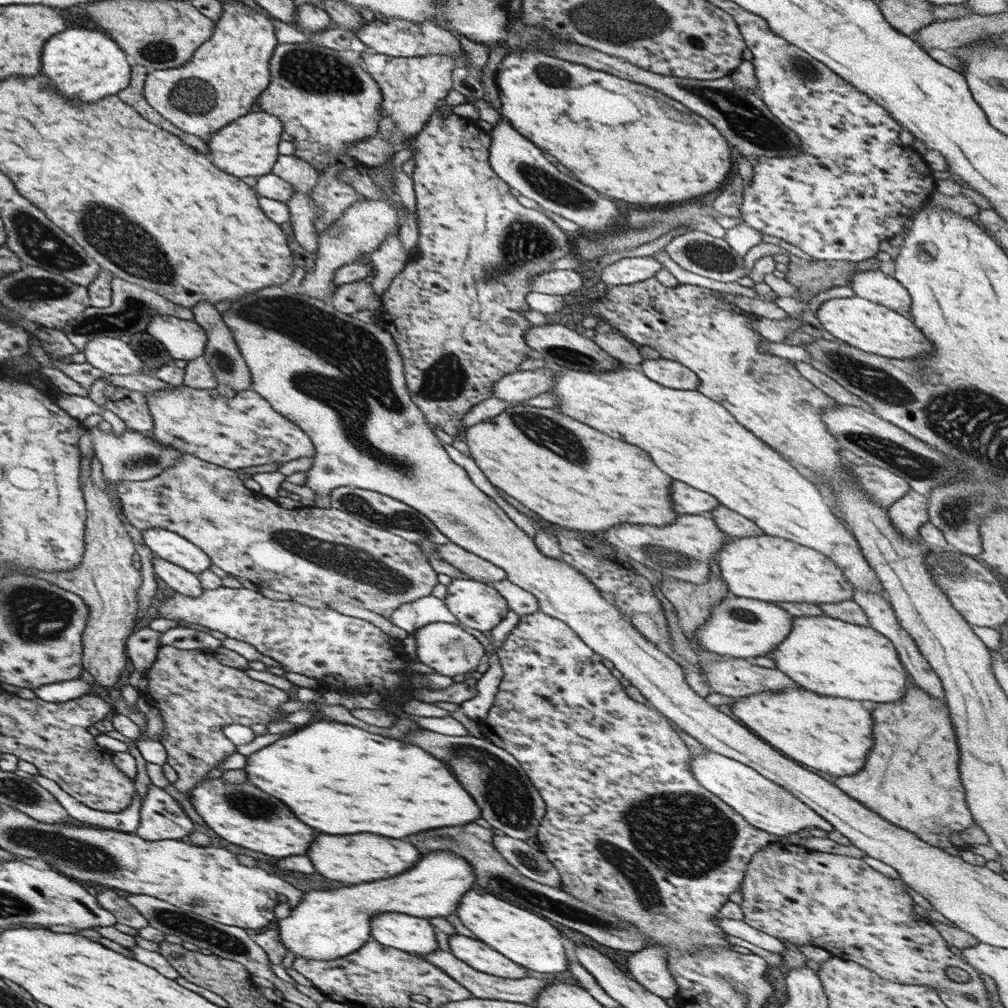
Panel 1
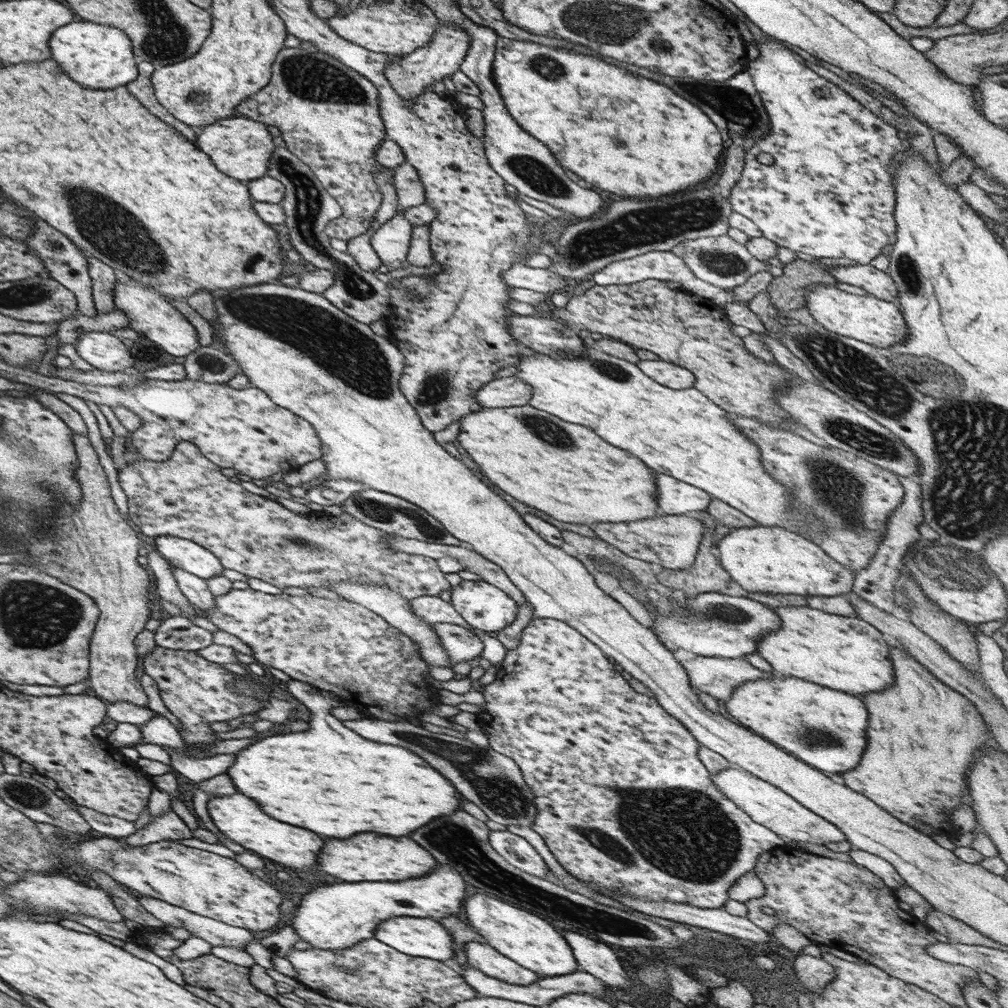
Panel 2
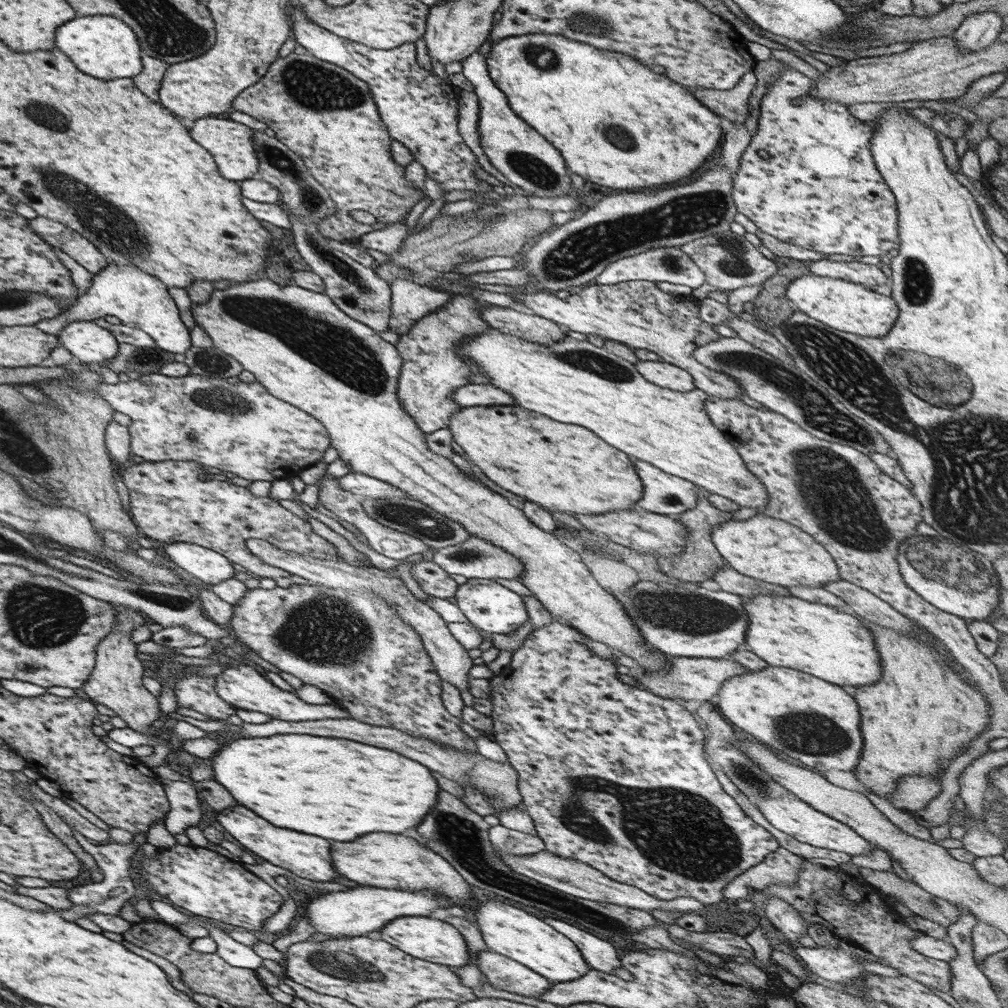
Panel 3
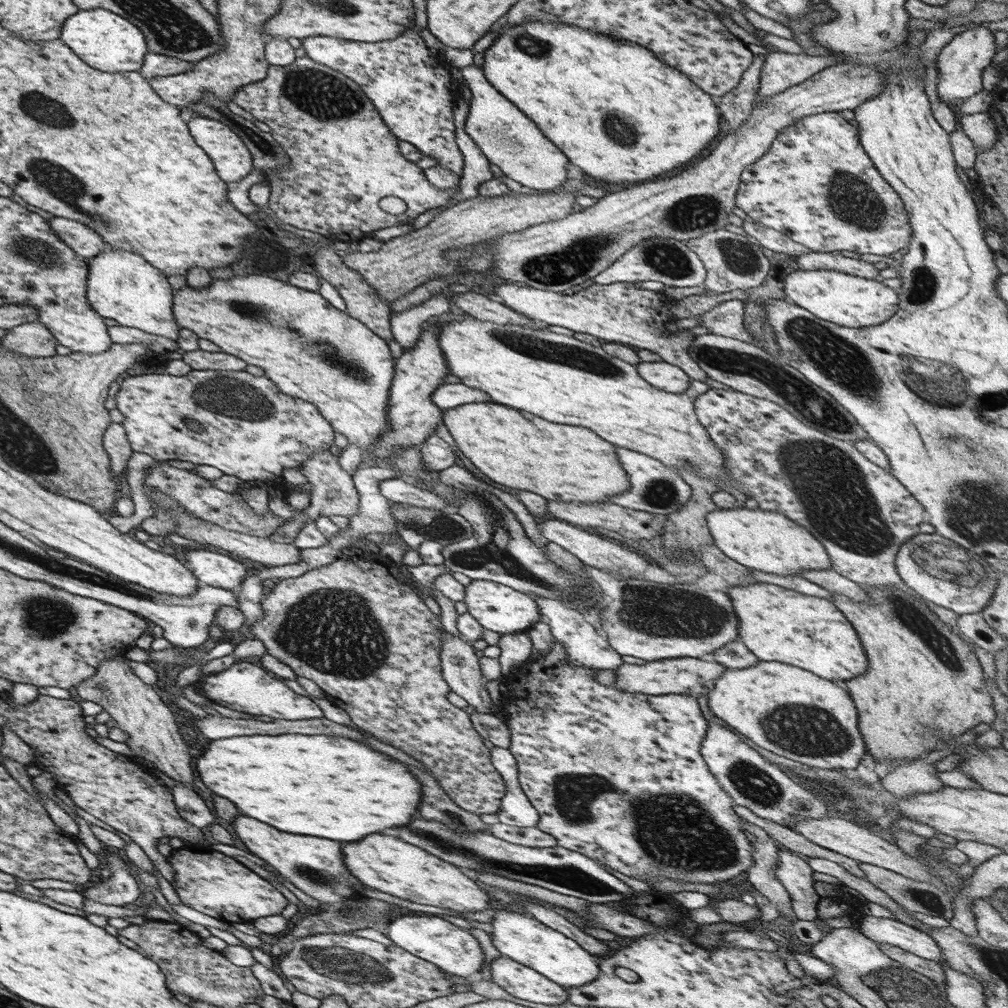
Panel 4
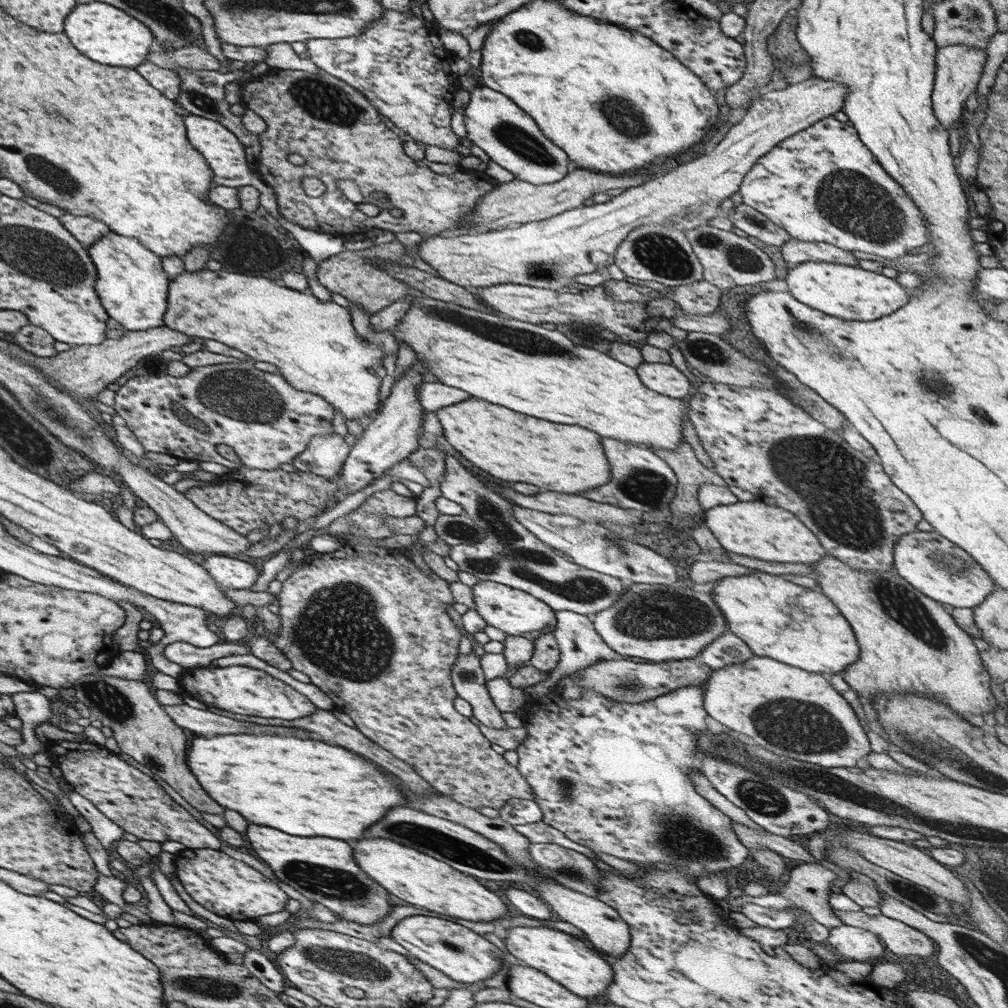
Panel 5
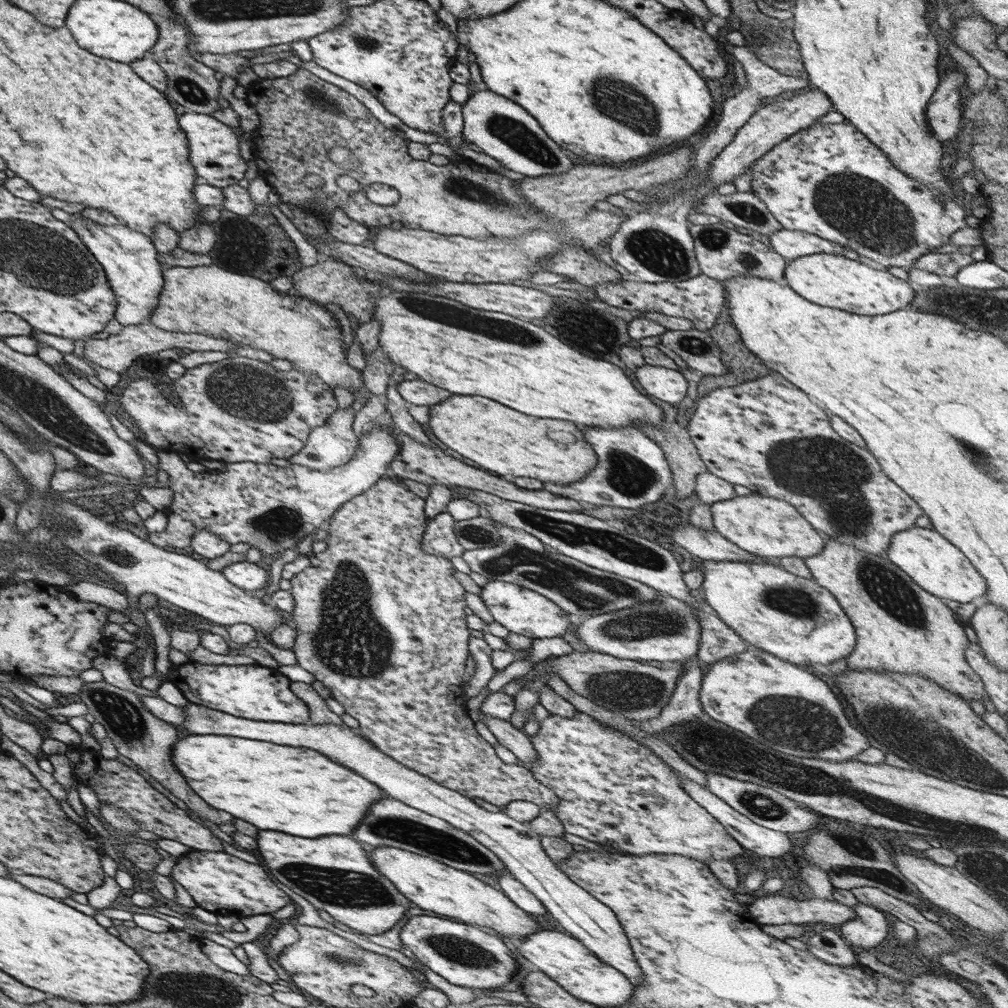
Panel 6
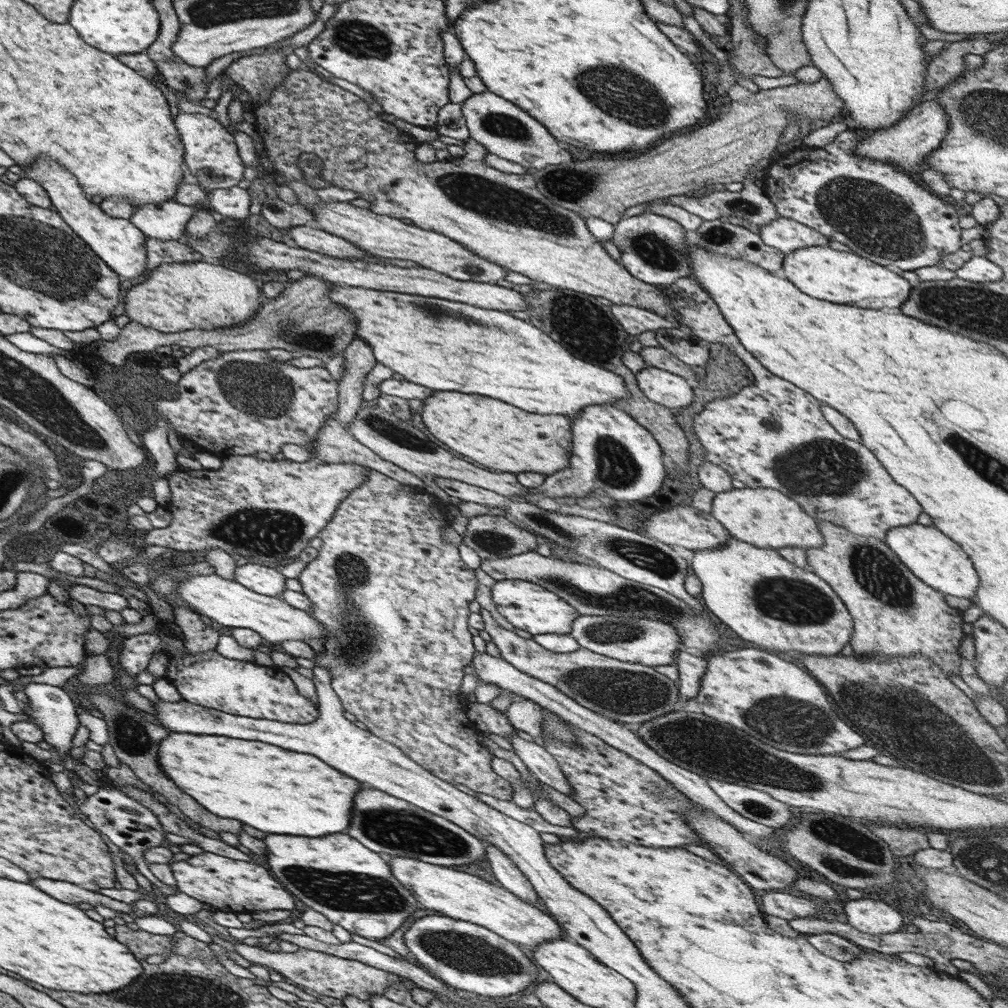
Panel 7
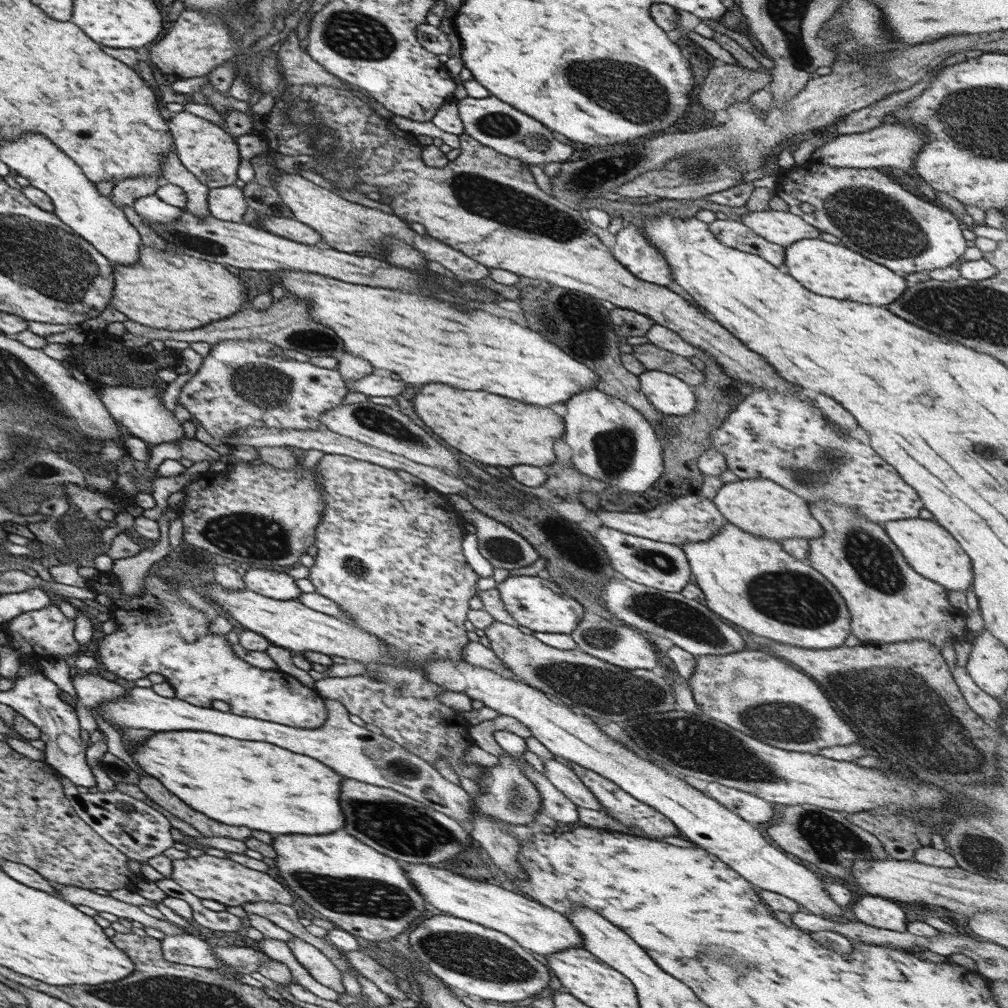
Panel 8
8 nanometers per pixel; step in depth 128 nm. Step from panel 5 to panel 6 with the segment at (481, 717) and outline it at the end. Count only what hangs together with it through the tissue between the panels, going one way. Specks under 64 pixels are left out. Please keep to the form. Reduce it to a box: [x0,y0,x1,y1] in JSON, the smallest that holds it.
[482,717,536,768]

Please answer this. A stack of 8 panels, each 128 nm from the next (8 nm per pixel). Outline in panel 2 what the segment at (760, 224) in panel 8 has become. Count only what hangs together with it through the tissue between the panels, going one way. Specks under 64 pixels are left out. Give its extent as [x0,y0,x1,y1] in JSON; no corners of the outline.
[827,263,897,303]

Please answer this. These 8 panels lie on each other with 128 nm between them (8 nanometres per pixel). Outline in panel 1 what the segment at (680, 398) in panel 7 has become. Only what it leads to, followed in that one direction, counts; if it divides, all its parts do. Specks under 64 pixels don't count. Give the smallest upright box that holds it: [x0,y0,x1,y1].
[636,358,699,390]

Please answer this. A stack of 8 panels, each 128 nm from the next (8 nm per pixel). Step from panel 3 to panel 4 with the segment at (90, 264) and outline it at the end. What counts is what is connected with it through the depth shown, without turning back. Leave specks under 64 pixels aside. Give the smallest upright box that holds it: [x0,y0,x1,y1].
[46,217,107,263]

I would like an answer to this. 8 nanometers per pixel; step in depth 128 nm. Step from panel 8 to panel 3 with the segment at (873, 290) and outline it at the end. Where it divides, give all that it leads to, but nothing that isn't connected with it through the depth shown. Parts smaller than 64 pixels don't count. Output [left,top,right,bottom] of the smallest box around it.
[785,273,898,337]

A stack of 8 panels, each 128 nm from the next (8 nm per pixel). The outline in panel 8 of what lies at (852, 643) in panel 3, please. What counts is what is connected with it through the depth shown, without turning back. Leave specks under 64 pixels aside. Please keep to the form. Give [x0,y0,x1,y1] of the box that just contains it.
[680,522,850,650]

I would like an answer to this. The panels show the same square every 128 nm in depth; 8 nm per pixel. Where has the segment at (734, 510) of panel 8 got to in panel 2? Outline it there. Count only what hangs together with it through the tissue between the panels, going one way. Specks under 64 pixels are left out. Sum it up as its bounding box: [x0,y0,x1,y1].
[716,525,854,596]

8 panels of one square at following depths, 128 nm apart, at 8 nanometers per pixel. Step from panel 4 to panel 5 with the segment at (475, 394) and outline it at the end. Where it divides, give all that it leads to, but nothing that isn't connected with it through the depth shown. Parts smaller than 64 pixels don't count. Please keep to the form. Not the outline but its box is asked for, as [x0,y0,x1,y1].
[415,382,469,412]

